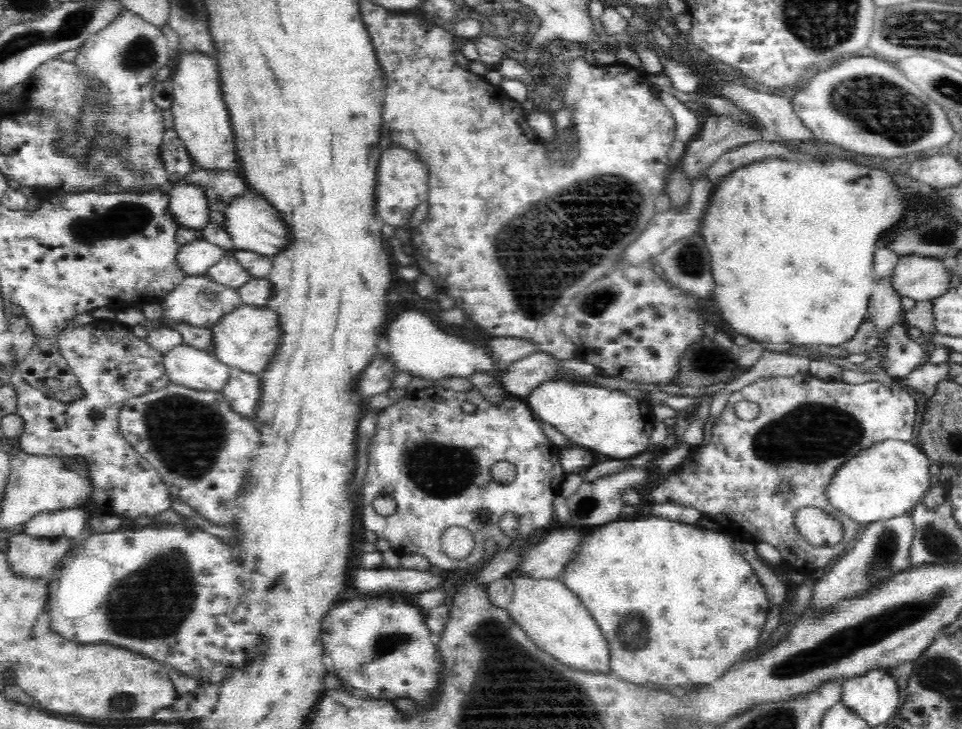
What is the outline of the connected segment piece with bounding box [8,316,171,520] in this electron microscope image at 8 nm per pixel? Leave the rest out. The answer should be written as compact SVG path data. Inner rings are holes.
M12 316L10 318L9 332L14 334L12 341L16 356L16 368L10 377L10 385L17 393L17 413L24 421L24 432L18 438L17 445L28 455L48 456L56 455L66 458L84 459L88 468L88 477L93 485L91 506L96 506L106 513L112 513L125 518L126 520L145 516L152 518L170 508L170 494L166 484L162 481L160 473L134 448L124 440L120 434L119 414L121 408L129 398L149 393L151 390L158 390L170 382L166 376L166 369L163 363L163 353L152 348L146 339L139 338L122 328L122 324L112 319L94 319L87 325L75 325L71 323L58 334L56 348L62 353L64 359L68 360L70 372L78 379L82 389L82 398L73 400L59 400L48 398L42 390L35 389L26 380L23 380L22 371L18 368L26 356L34 350L37 342L37 334L34 334L32 326L27 318Z

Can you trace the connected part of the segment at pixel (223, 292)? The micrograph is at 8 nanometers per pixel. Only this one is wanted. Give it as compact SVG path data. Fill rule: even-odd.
M204 274L184 277L184 280L171 290L169 296L160 305L163 310L163 318L167 318L167 320L184 321L210 327L243 304L237 289L217 283Z

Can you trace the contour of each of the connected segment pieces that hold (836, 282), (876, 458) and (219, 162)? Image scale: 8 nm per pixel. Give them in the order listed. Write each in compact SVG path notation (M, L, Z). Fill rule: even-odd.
M768 157L767 159L757 160L751 162L747 165L742 165L739 169L736 169L734 174L726 175L720 180L720 184L716 186L713 190L712 196L710 196L709 208L705 210L705 213L702 217L702 226L700 228L699 234L705 240L705 245L710 253L710 270L712 271L712 276L714 280L716 280L716 288L712 290L714 293L714 300L716 300L716 310L720 310L724 316L724 320L726 320L726 324L730 324L738 334L746 334L746 336L750 336L752 340L758 340L761 342L776 342L776 344L782 344L782 342L792 342L792 344L820 344L820 345L832 345L838 346L843 342L849 341L854 334L857 333L858 327L861 325L861 322L865 320L867 316L867 308L869 307L869 300L871 297L871 293L874 291L874 280L875 275L873 272L873 258L874 252L878 249L878 242L882 240L882 234L890 234L890 230L894 229L894 226L898 226L898 222L901 222L904 218L906 218L906 214L908 214L908 203L906 203L906 199L903 199L902 192L900 192L900 186L896 185L894 181L892 181L892 174L888 174L886 170L878 170L878 168L872 168L870 166L865 166L862 164L857 164L852 160L847 160L844 158L829 158L823 160L804 160L804 162L800 162L797 158L791 158L790 160L786 160L782 157Z
M889 439L862 450L842 466L830 482L830 504L863 526L910 512L930 492L928 467L932 462L925 452L910 442Z
M182 54L180 64L176 68L176 74L172 78L173 83L173 114L174 129L192 157L195 168L204 170L232 170L237 172L238 161L234 157L234 133L230 124L230 113L222 98L222 87L219 81L218 63L210 54Z

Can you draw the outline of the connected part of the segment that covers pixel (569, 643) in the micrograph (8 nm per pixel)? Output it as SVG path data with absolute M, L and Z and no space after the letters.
M511 576L514 583L514 594L510 604L507 606L509 615L515 622L544 652L552 654L560 662L574 666L576 670L586 672L611 672L609 665L608 642L602 632L600 625L596 624L590 611L582 604L575 592L572 592L559 578L530 578L529 576Z

